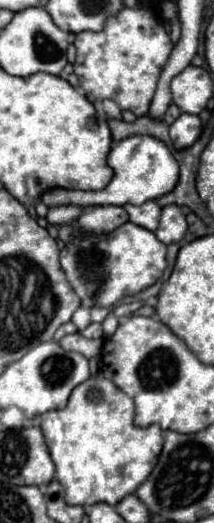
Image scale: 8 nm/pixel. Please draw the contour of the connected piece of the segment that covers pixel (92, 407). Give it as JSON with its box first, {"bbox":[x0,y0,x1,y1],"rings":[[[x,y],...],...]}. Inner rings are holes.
{"bbox":[41,376,163,506],"rings":[[[99,376],[89,378],[87,382],[79,384],[69,398],[69,404],[61,410],[49,410],[41,416],[41,430],[55,464],[55,478],[65,488],[65,502],[77,506],[93,506],[99,502],[107,502],[115,506],[125,496],[133,494],[147,478],[163,448],[163,432],[157,424],[147,428],[133,426],[135,404],[133,398],[121,392],[111,380]]]}

